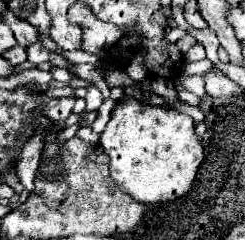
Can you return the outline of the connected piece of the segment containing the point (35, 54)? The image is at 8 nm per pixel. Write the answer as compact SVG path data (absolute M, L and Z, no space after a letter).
M39 41L33 43L25 50L27 53L27 59L36 65L40 65L51 60L51 54L43 54L44 49Z

